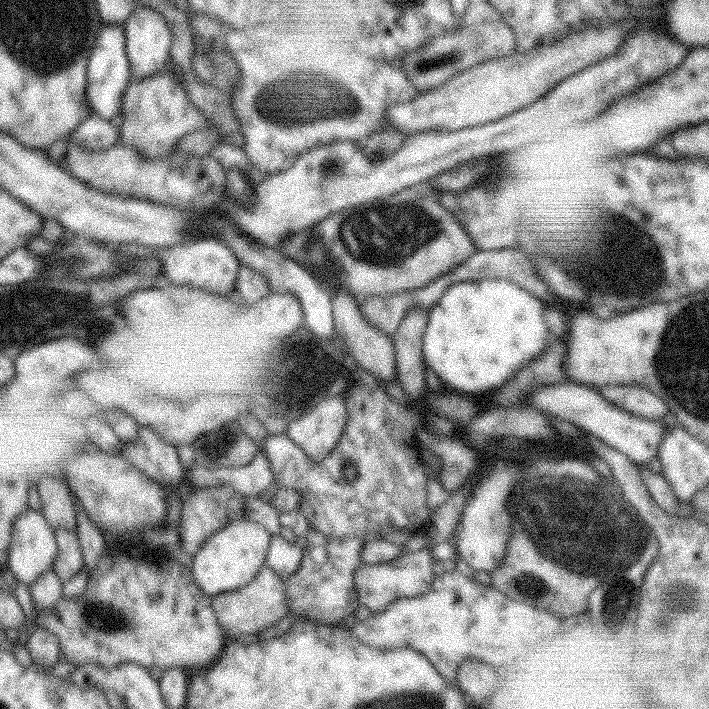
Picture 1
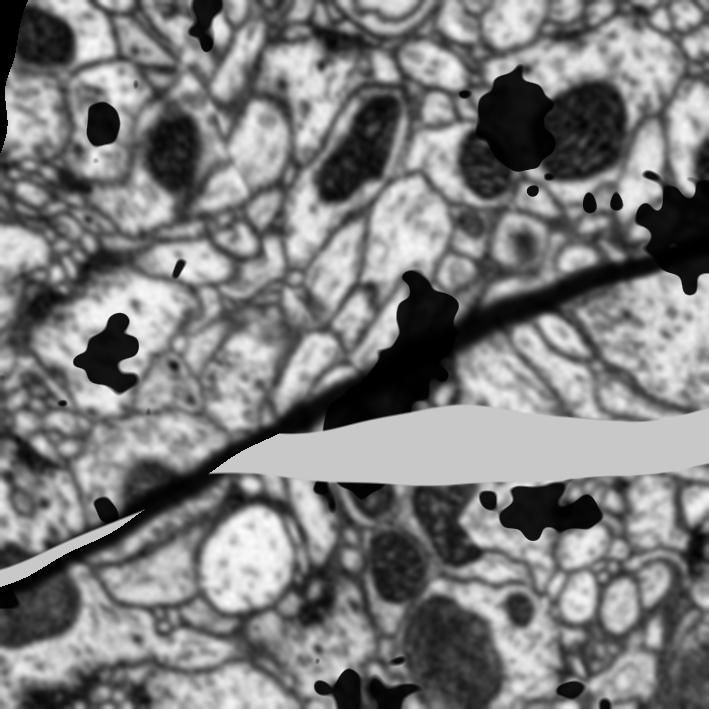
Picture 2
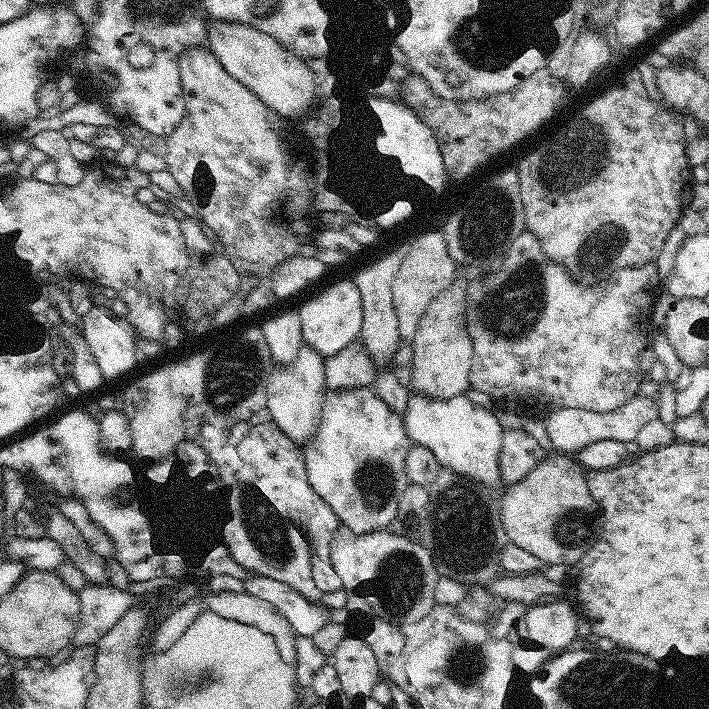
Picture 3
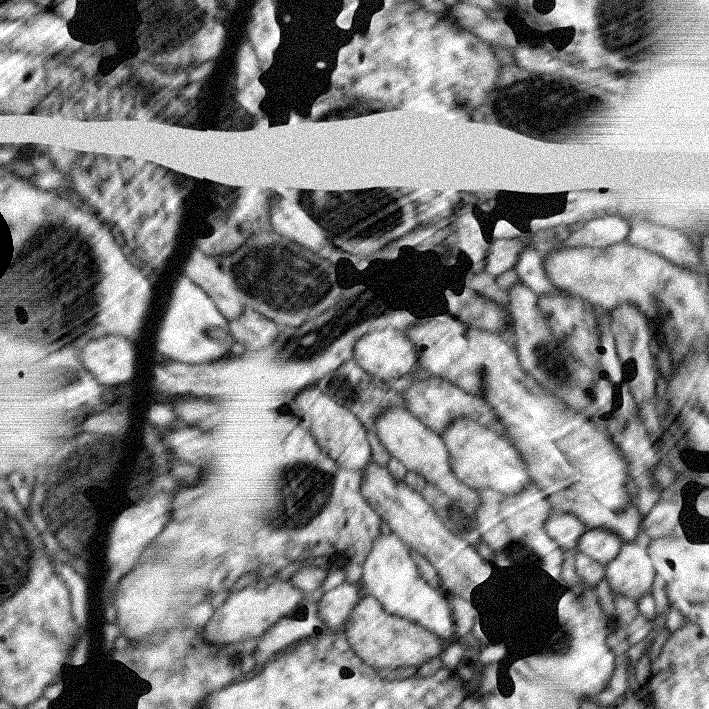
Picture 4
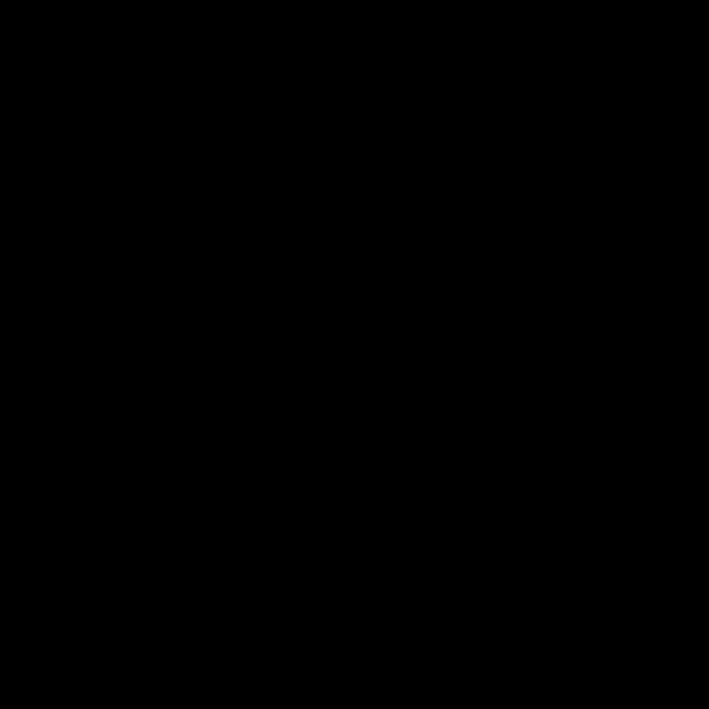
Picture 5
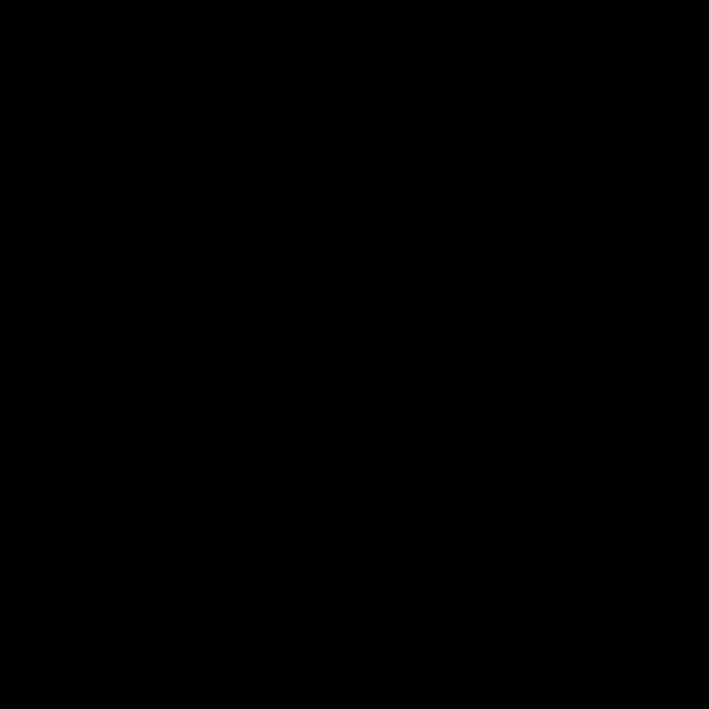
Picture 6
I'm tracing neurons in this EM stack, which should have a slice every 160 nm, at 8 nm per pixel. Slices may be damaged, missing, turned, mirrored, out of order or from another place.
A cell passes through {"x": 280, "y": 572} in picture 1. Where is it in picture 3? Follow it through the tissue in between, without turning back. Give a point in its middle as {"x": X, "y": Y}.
{"x": 604, "y": 455}

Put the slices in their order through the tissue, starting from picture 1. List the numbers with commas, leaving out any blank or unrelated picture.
1, 4, 2, 3

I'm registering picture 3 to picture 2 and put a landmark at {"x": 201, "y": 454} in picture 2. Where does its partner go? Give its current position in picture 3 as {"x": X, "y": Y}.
{"x": 261, "y": 247}

